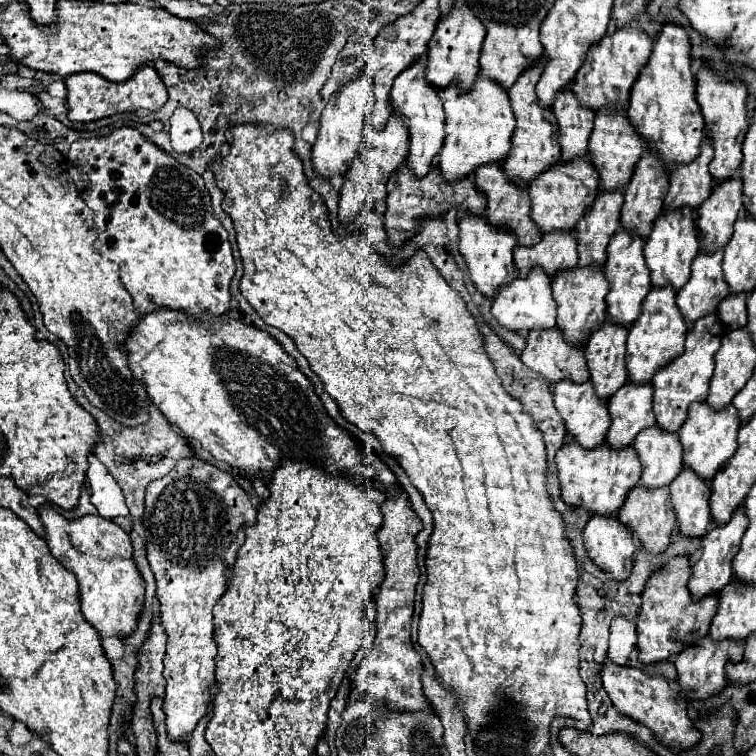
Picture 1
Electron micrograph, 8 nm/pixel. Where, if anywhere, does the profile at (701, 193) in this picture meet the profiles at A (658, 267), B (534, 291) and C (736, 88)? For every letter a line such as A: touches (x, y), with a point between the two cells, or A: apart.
A: touches (681, 208)
B: apart
C: touches (711, 160)

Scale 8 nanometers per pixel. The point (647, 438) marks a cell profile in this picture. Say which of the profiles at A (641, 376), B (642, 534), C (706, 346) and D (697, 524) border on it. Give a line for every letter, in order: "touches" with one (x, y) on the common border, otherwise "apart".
A: apart
B: touches (652, 488)
C: touches (664, 429)
D: touches (676, 475)

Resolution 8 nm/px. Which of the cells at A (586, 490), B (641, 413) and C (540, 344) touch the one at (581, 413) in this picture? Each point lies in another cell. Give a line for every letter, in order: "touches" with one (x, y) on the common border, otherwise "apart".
A: touches (582, 446)
B: touches (610, 421)
C: touches (571, 381)

